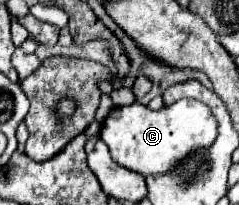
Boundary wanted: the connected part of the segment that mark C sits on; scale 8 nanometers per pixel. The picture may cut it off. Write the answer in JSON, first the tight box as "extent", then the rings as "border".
{"extent":[100,99,218,177],"border":[[[180,99],[174,105],[150,111],[146,105],[132,103],[128,107],[118,107],[110,111],[108,119],[102,123],[100,139],[108,145],[112,159],[144,177],[164,175],[184,163],[188,157],[206,151],[218,135],[218,121],[206,103],[196,99]]]}

